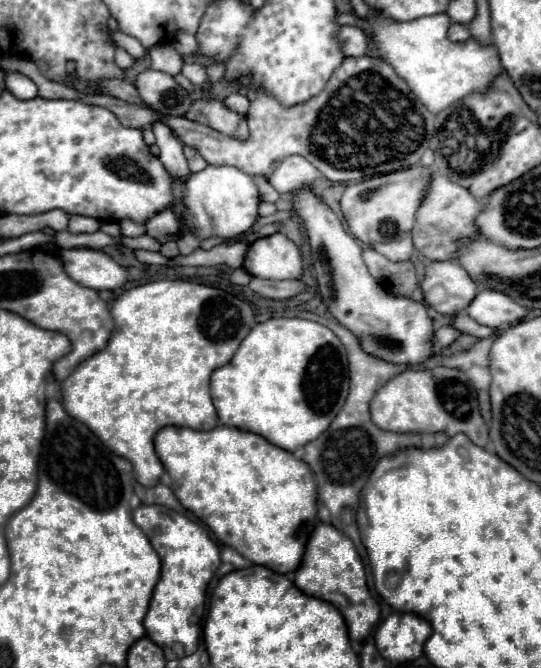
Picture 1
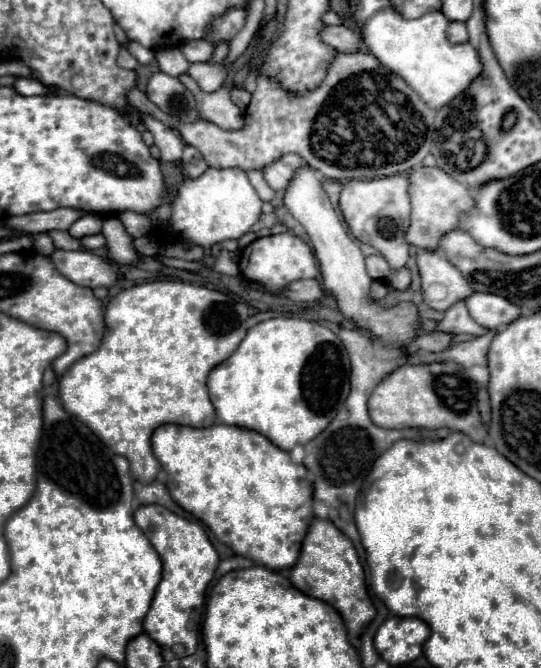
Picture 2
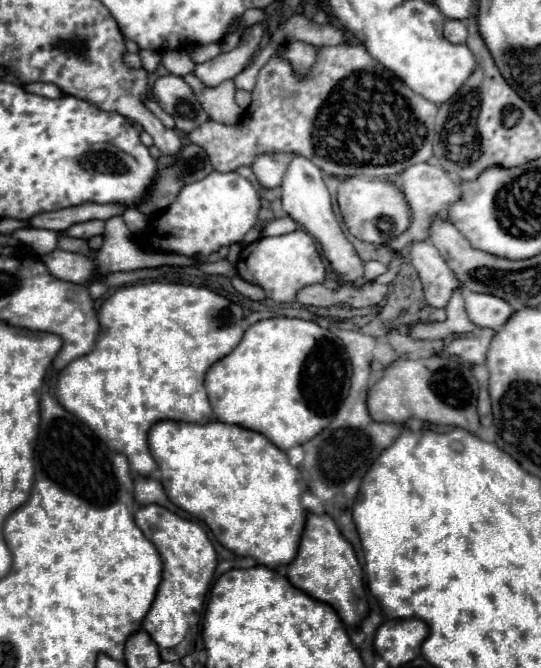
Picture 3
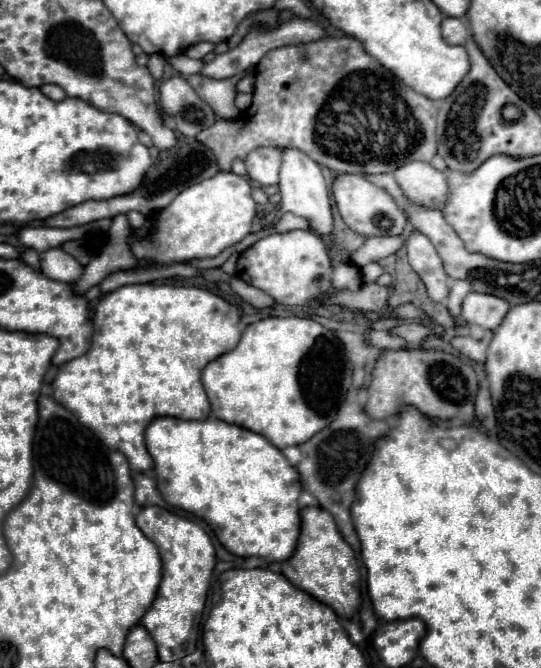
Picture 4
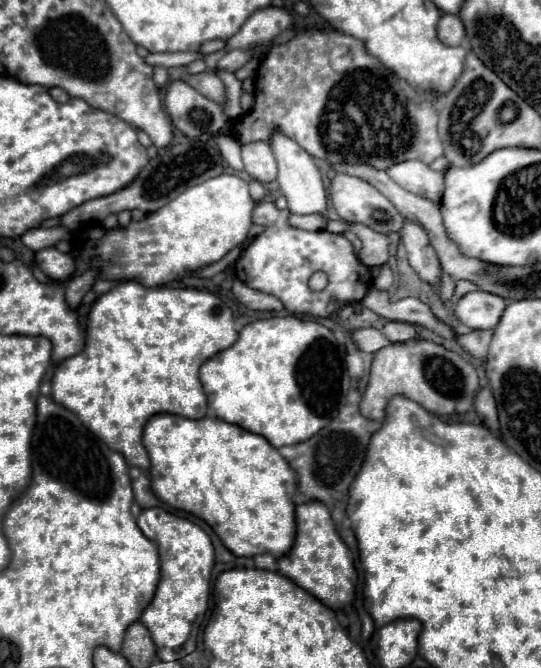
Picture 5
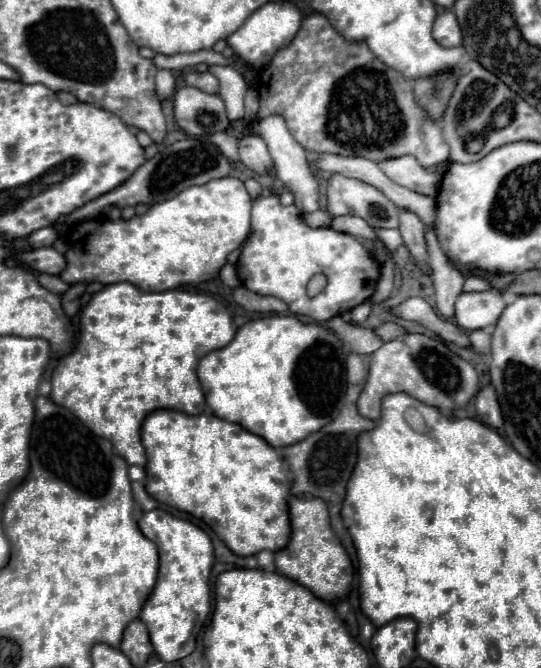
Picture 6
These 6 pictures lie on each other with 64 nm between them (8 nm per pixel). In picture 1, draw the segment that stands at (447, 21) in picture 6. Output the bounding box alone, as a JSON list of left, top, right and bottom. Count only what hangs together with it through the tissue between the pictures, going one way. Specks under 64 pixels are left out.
[448,24,470,42]

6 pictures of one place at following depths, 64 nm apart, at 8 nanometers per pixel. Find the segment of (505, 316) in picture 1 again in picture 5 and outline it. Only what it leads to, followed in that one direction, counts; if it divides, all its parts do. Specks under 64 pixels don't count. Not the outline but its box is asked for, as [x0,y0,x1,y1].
[454,290,506,330]

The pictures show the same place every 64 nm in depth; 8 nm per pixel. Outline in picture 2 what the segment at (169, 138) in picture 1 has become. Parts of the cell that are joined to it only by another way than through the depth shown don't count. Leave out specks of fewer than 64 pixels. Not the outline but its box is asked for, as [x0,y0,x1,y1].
[142,114,184,164]

